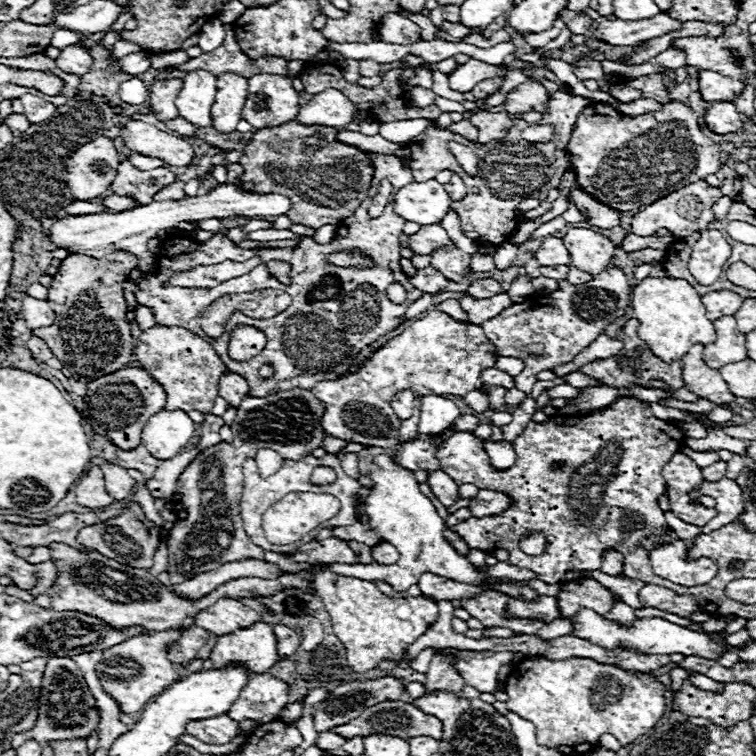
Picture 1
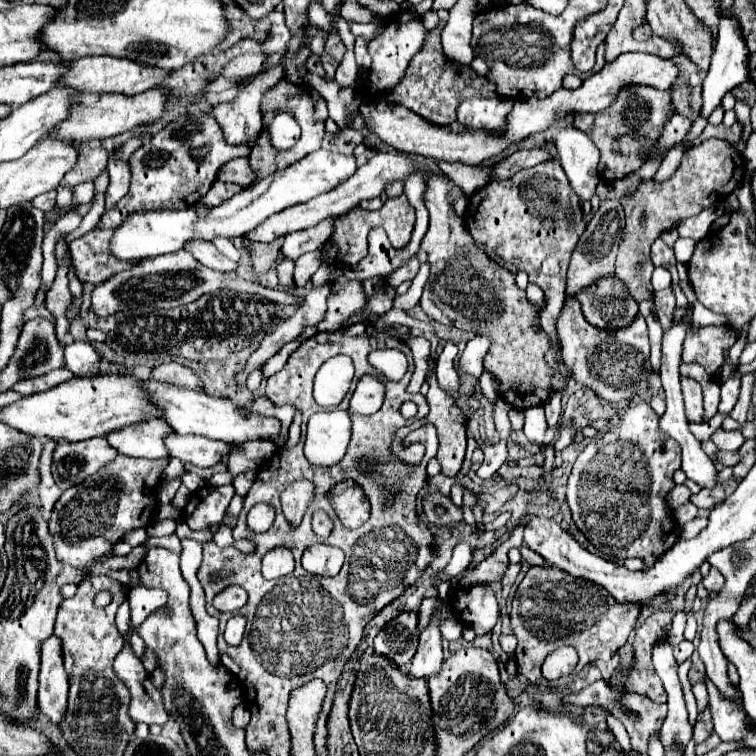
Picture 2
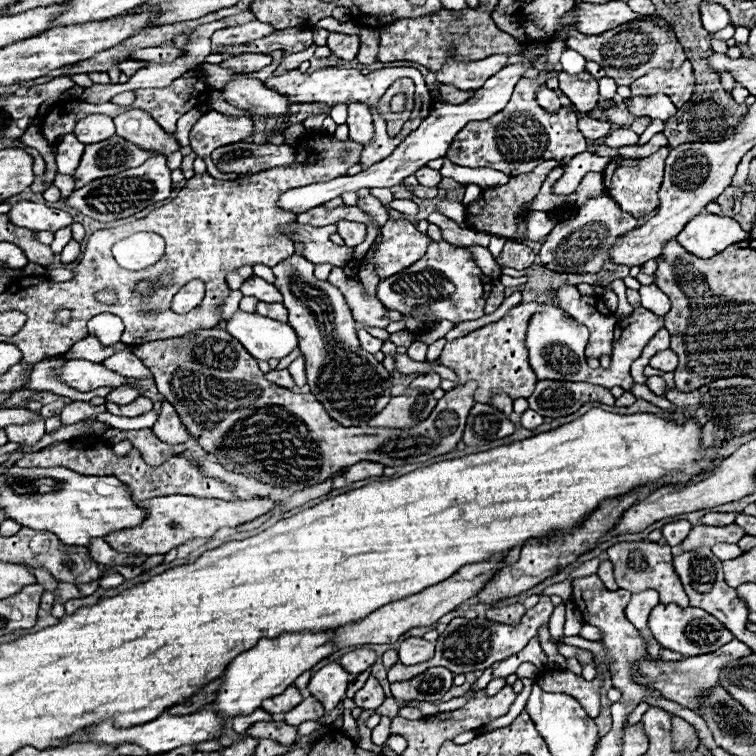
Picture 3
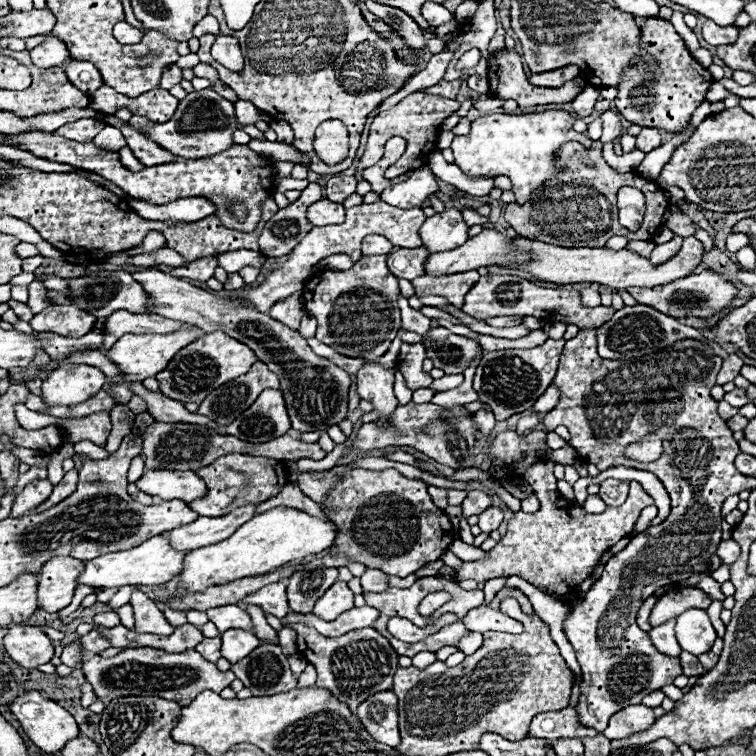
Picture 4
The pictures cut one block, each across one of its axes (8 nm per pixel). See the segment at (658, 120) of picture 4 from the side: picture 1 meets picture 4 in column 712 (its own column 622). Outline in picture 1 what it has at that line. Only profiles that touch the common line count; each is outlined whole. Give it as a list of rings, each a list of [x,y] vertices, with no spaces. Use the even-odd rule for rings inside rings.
[[[648,74],[648,76],[640,76],[636,80],[624,80],[620,78],[620,82],[626,82],[630,84],[632,88],[638,88],[642,90],[644,98],[654,98],[662,104],[668,104],[670,102],[670,96],[668,96],[668,90],[666,86],[662,84],[662,76],[660,74]]]

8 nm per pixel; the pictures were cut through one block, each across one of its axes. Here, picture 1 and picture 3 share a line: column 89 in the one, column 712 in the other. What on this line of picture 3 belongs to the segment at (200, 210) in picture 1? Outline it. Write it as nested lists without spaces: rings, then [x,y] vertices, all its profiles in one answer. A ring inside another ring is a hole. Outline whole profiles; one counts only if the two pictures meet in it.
[[[698,214],[686,228],[676,236],[682,248],[698,258],[710,258],[728,246],[748,240],[750,234],[740,228],[740,224],[730,216],[718,214]]]

